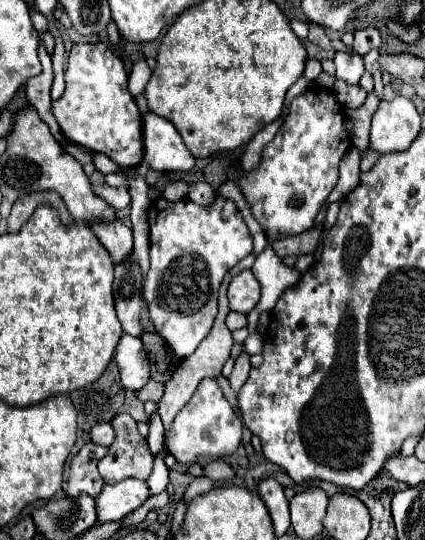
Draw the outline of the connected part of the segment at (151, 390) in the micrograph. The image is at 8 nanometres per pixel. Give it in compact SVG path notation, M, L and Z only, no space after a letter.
M150 380L144 388L140 388L140 390L136 392L136 398L140 398L140 402L146 402L146 400L158 402L162 394L164 394L164 386L158 384L158 382L154 382L154 380Z

